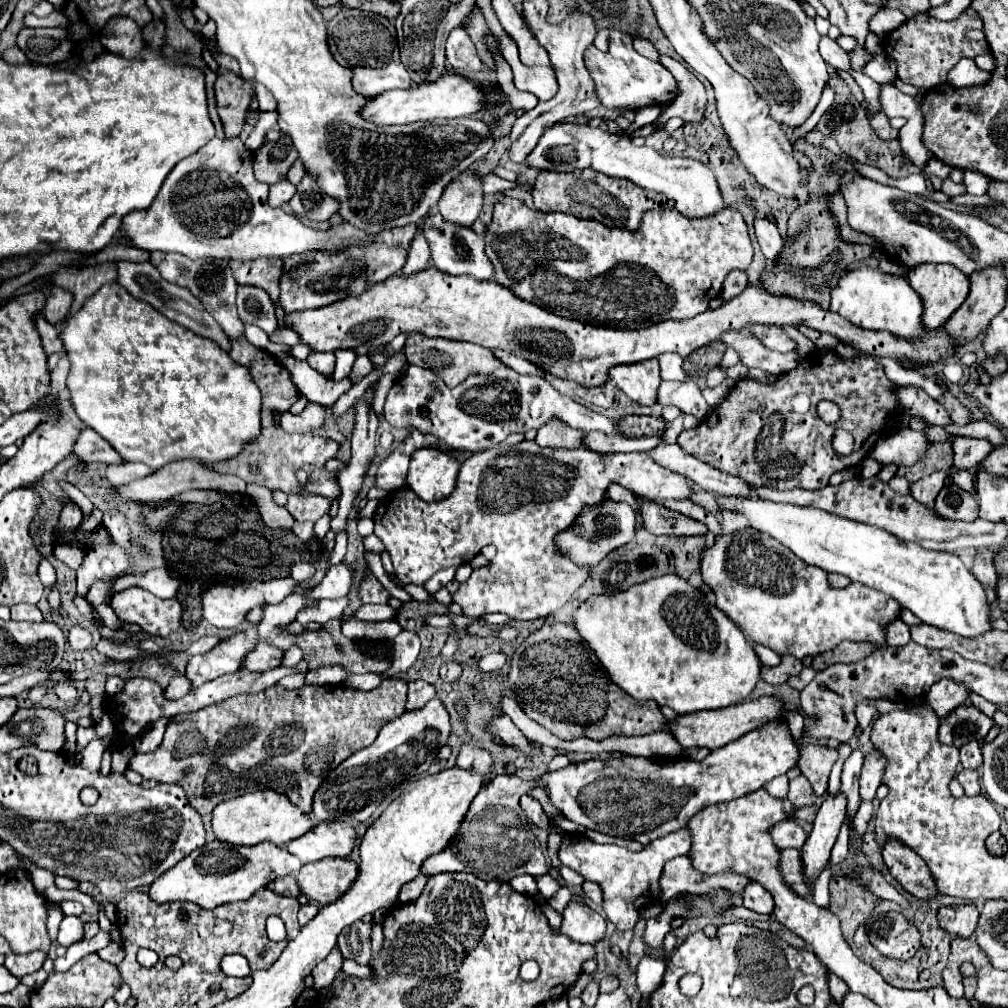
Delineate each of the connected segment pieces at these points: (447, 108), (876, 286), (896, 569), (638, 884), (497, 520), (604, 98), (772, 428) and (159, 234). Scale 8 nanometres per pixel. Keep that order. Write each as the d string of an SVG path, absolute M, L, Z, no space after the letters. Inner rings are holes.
M459 74L441 76L441 80L411 84L407 90L389 90L373 100L369 100L363 108L363 118L373 124L411 124L417 120L435 120L435 118L459 118L471 116L481 110L489 110L499 106L503 92L497 82L477 82Z
M857 268L843 276L831 294L831 312L845 316L849 322L867 330L887 330L893 336L921 338L927 328L921 324L921 298L909 286L905 276L885 274L877 268Z
M717 496L717 506L719 510L743 514L753 530L773 536L805 564L843 574L851 578L851 582L861 582L869 588L885 592L903 608L919 616L925 624L965 638L975 638L993 630L987 594L981 582L971 576L955 554L925 550L919 544L897 540L897 536L891 536L881 528L841 518L811 506L805 508L785 502L737 496Z
M681 828L651 842L643 852L631 852L615 844L597 844L589 840L585 834L565 832L559 848L559 860L563 866L573 868L581 876L585 876L585 880L593 880L603 888L603 910L607 918L617 926L617 930L633 930L633 926L639 920L639 910L645 904L659 902L661 896L659 876L665 862L675 856L687 854L689 848L691 848L689 828Z
M523 440L515 446L505 444L471 454L461 464L457 486L447 500L425 502L417 494L413 494L409 486L389 492L383 500L379 500L379 506L373 514L375 536L391 554L397 578L403 584L417 586L423 586L435 572L443 568L461 566L463 562L473 560L473 556L477 556L483 546L493 544L497 548L497 554L491 564L473 570L471 578L463 582L453 594L453 602L459 604L463 614L469 618L481 618L483 614L493 612L507 614L513 620L545 618L569 602L575 590L587 580L591 570L589 566L573 564L565 554L561 554L555 544L555 536L571 528L585 508L597 506L605 498L609 498L607 490L611 484L621 484L635 496L653 502L661 502L667 498L683 500L693 496L693 488L683 476L655 464L647 456L647 452L601 454L585 448L541 448L535 440Z
M611 30L609 52L603 54L595 46L589 46L585 52L585 64L595 80L597 96L605 108L645 108L653 104L673 102L677 96L677 82L671 72L659 62L643 58L633 48L633 38L621 30Z
M811 352L807 354L801 364L787 374L781 374L773 384L759 384L753 380L739 380L731 394L721 402L721 406L713 408L713 412L699 422L693 430L683 430L677 438L677 444L691 456L701 462L707 462L721 472L733 474L743 478L745 482L757 486L769 486L777 490L791 490L791 488L805 488L817 490L829 484L829 476L847 468L857 466L871 450L873 444L881 438L887 422L897 412L897 396L893 394L893 384L887 380L883 368L871 356L857 356L855 360L841 358L835 352ZM831 400L841 408L841 420L835 424L835 430L847 430L855 438L853 454L841 456L833 450L833 424L825 424L817 416L817 402Z
M213 138L201 152L181 160L173 172L165 178L157 200L145 210L131 212L123 218L121 230L133 242L135 248L143 250L161 250L161 252L179 252L187 258L219 258L219 260L255 260L255 258L279 258L285 260L291 254L305 252L343 252L349 246L369 246L373 236L361 232L359 228L341 222L327 230L317 230L305 226L295 214L287 214L281 208L271 208L267 202L269 186L261 184L253 176L253 154L243 146L239 138Z

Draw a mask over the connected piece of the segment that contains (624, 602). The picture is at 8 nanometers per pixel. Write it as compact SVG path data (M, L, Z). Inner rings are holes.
M671 572L635 584L625 592L589 596L573 612L573 622L579 636L593 648L603 668L609 672L613 684L639 702L655 700L659 706L669 706L681 716L739 704L759 682L761 662L737 624L715 608L699 588L693 588L687 580Z

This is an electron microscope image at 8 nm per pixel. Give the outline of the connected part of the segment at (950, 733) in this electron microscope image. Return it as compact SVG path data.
M961 706L941 722L939 742L961 748L971 740L985 740L993 724L995 722L975 706Z

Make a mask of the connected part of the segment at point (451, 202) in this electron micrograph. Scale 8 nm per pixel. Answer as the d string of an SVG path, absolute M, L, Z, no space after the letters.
M465 172L457 176L445 188L437 206L445 220L471 226L479 218L483 206L483 186L479 174Z

